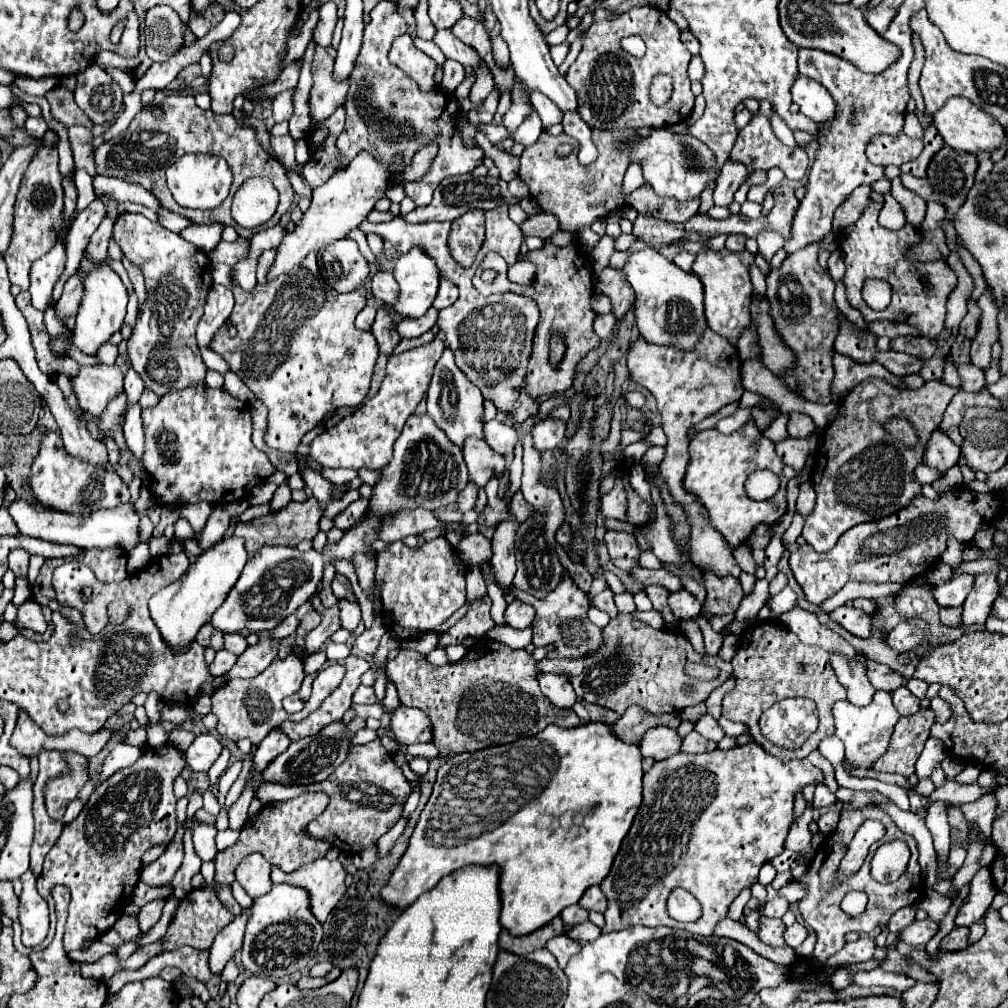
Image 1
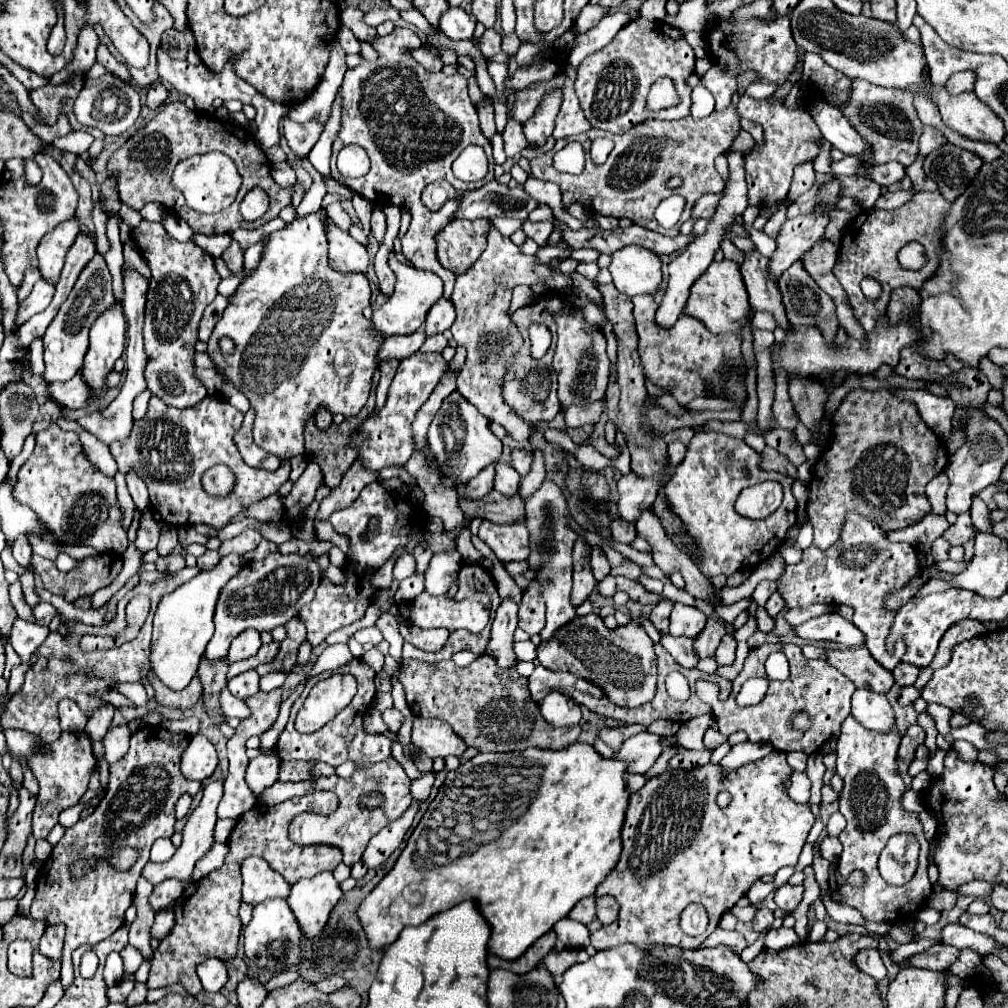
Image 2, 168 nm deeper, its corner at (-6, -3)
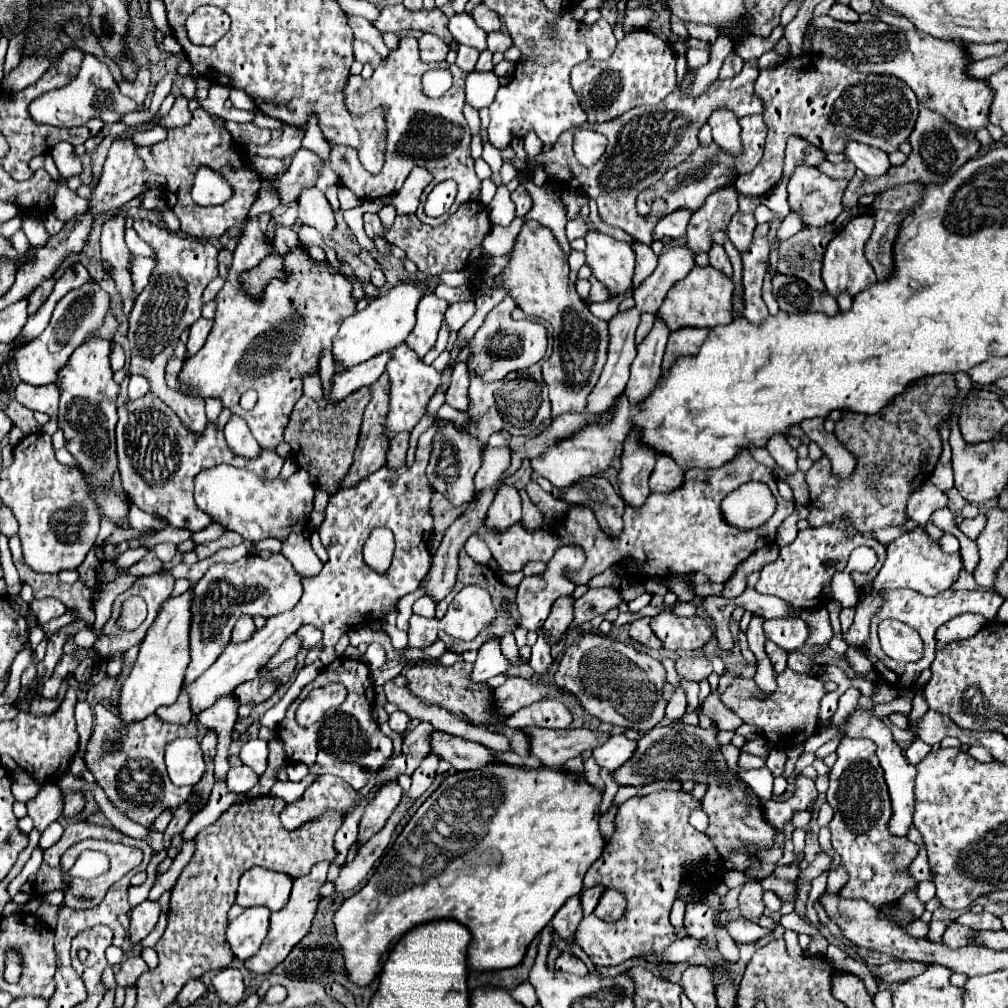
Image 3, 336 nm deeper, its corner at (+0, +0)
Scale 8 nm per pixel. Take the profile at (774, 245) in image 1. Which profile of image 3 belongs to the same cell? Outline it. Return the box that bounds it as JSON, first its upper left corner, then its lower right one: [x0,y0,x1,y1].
[735,54,919,196]

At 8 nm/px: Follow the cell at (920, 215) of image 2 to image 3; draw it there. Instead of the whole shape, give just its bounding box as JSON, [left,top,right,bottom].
[821,214,875,296]

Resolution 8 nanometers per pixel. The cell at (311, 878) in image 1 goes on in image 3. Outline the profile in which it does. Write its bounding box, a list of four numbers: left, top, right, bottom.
[245,862,329,976]

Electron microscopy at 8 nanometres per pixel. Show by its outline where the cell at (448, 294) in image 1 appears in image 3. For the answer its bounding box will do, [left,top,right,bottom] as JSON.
[405,294,449,358]

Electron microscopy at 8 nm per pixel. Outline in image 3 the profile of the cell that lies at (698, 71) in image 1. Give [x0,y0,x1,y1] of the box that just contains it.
[687,48,709,68]

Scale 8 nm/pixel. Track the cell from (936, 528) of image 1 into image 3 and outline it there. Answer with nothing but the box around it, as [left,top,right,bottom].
[755,520,885,610]

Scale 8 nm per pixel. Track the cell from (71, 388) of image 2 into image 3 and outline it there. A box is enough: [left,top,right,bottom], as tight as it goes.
[13,384,59,418]

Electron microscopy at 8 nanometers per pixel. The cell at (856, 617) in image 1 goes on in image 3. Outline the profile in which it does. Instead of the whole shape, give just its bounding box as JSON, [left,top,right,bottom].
[763,618,809,652]

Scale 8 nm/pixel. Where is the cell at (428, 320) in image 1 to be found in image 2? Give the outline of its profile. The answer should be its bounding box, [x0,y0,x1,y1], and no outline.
[379,331,427,361]

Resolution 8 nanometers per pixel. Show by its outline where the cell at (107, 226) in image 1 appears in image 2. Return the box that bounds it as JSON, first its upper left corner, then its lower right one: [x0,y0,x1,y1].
[43,253,115,383]

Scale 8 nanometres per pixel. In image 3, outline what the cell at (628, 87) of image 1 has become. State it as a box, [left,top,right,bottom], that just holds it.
[571,30,677,124]

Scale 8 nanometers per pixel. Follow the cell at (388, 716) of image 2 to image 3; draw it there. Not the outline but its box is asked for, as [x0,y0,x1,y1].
[389,712,411,734]

